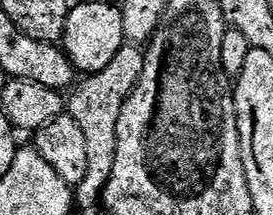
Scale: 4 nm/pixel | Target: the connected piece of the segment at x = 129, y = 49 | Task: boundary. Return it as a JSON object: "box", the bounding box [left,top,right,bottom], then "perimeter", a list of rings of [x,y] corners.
{"box":[68,42,145,150],"perimeter":[[[127,42],[120,50],[116,50],[116,58],[112,58],[104,70],[89,73],[83,79],[86,81],[74,93],[69,93],[68,115],[74,119],[76,126],[80,126],[84,142],[88,142],[92,150],[113,150],[116,146],[116,122],[120,122],[120,112],[124,110],[124,104],[128,102],[136,82],[140,82],[140,74],[144,74],[145,57],[141,47]]]}

